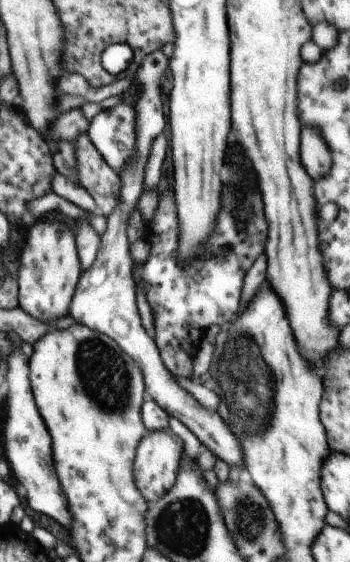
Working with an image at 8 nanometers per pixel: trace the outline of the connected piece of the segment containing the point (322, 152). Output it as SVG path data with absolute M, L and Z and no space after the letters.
M302 128L302 144L300 144L300 156L302 156L302 166L306 168L310 178L320 178L330 170L330 150L318 136L314 128Z

